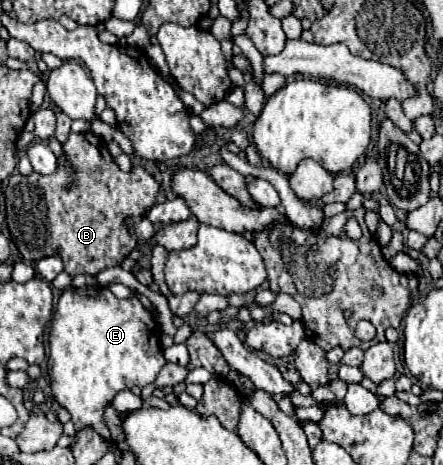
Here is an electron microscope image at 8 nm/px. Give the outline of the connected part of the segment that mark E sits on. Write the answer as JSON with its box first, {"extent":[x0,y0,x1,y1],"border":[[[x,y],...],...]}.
{"extent":[49,287,165,439],"border":[[[105,287],[91,289],[67,289],[59,297],[53,321],[49,327],[49,357],[51,357],[51,391],[55,401],[71,413],[75,429],[95,429],[103,439],[111,439],[109,427],[103,421],[105,407],[113,401],[115,393],[131,387],[145,387],[155,381],[157,373],[165,365],[161,345],[157,345],[157,321],[145,311],[139,299],[117,299]]]}

